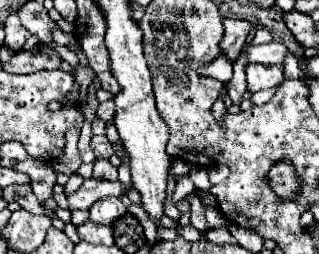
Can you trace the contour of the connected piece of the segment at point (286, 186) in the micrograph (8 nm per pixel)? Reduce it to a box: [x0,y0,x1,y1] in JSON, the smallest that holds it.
[269,162,297,198]

